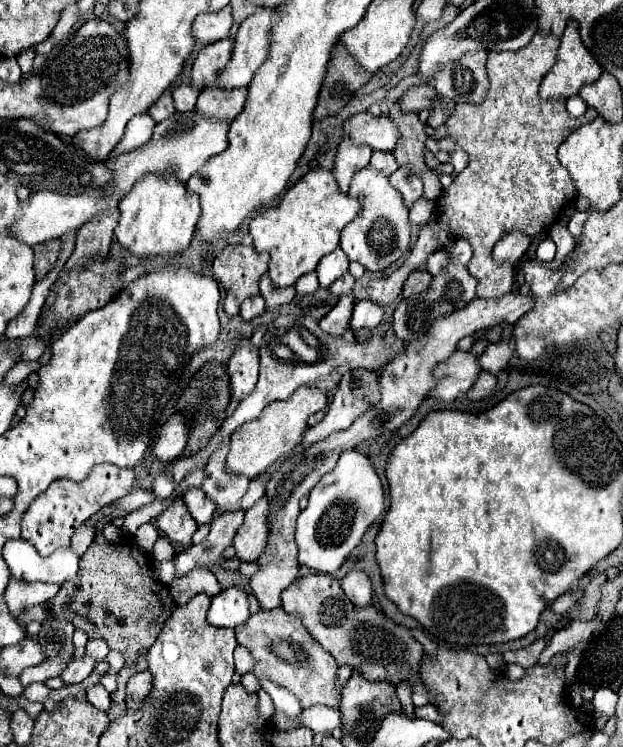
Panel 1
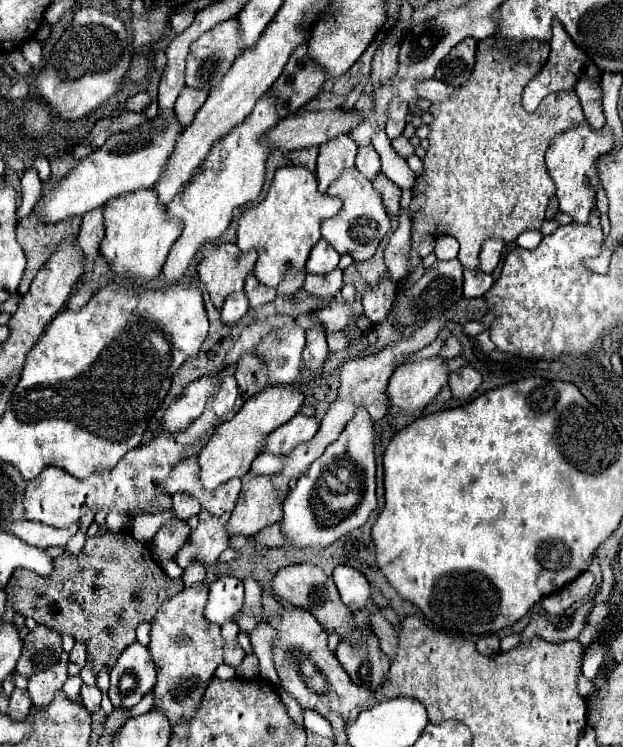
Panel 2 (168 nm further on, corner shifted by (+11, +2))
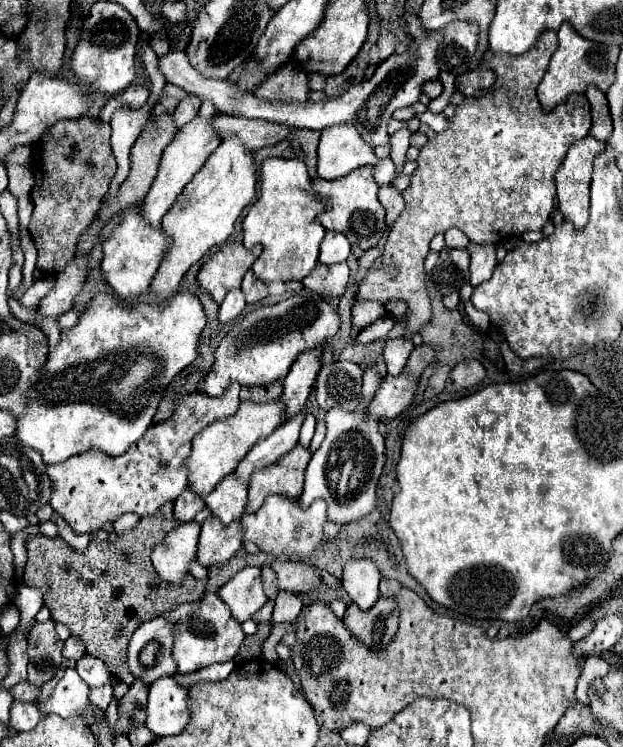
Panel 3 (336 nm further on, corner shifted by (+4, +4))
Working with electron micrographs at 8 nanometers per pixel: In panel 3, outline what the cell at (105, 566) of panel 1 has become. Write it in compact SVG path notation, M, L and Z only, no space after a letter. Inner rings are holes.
M166 503L154 515L142 517L134 529L118 535L116 541L90 541L90 545L82 553L74 551L60 537L50 539L44 535L34 535L26 541L28 563L24 571L24 583L28 587L38 587L44 593L44 605L50 609L52 621L64 623L74 637L84 641L88 655L102 659L108 665L108 671L128 685L132 685L134 679L126 665L126 649L128 649L128 641L132 633L136 631L136 627L140 627L144 621L158 617L164 611L172 611L170 607L180 607L184 603L198 601L204 595L206 579L194 579L188 575L180 583L168 583L156 575L150 563L152 549L166 537L168 531L172 531L178 525L178 521L172 515L172 509L174 509L174 503Z

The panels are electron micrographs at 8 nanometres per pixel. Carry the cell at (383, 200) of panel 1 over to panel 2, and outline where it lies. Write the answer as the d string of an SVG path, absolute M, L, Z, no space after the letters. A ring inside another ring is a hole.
M355 167L345 169L345 173L333 185L329 185L327 195L339 197L343 201L343 207L335 217L325 219L321 223L323 239L327 239L341 255L349 253L355 261L371 259L379 247L379 241L391 229L391 221L389 221L389 215L381 203L381 195L373 189L371 181L367 177L363 177Z

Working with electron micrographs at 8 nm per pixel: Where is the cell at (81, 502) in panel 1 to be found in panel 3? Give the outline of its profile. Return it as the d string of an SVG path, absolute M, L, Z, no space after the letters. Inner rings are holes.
M232 383L222 397L208 397L208 395L200 395L200 393L190 393L186 395L174 415L168 421L162 421L154 427L150 427L146 431L146 435L134 443L124 455L120 455L120 459L106 459L106 455L100 455L100 451L88 451L84 455L74 455L68 461L56 463L56 465L48 465L46 467L46 475L52 481L52 495L48 505L60 513L64 517L64 521L74 529L74 533L90 533L94 527L100 529L106 521L116 521L120 515L124 513L136 513L140 517L144 515L152 515L158 507L162 507L168 501L176 501L176 497L180 495L180 491L184 491L188 487L188 469L186 469L186 459L190 455L192 449L192 439L198 431L202 431L206 425L234 415L238 411L240 399L238 399L238 391L240 385Z

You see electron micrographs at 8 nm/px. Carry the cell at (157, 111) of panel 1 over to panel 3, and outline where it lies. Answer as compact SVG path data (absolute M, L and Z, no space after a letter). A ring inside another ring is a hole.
M128 87L120 95L114 95L100 113L100 123L110 123L110 117L118 109L140 109L146 105L150 91L146 87Z

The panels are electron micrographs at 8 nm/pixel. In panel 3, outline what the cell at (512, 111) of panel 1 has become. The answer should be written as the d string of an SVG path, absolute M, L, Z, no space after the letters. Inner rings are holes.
M546 31L540 39L526 51L524 55L492 55L484 59L486 69L496 71L496 83L492 91L480 97L468 97L458 107L446 131L438 133L434 141L428 141L416 159L418 169L410 177L410 187L402 193L406 201L406 209L390 227L390 235L386 241L386 259L384 263L394 263L398 267L398 275L394 279L384 275L384 269L370 271L356 293L358 299L370 301L406 301L408 303L408 323L406 329L416 333L430 321L430 299L426 291L426 271L424 259L430 253L430 241L434 235L448 231L450 227L460 229L472 243L486 245L486 243L500 243L504 237L522 235L526 231L540 231L544 223L550 219L556 187L554 175L568 151L568 147L584 139L590 133L590 105L584 95L574 95L574 99L566 99L556 105L552 111L540 107L536 99L536 87L546 73L552 53L558 47L556 31Z

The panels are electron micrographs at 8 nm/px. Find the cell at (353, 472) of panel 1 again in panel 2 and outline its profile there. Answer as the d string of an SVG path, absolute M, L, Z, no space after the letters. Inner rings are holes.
M357 407L353 419L345 425L343 433L339 433L337 441L333 441L325 453L313 461L313 465L297 479L295 489L287 495L283 503L285 517L281 521L281 529L287 535L287 545L285 547L313 547L313 549L323 549L335 543L339 537L345 533L361 527L367 517L375 511L377 507L377 497L375 497L375 433L373 433L373 421L365 407Z

